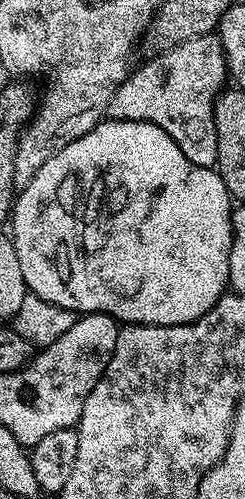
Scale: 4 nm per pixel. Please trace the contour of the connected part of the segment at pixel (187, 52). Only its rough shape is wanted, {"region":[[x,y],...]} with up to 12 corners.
{"region":[[220,37],[134,69],[119,122],[163,128],[196,166],[217,165],[213,109],[227,82]]}

